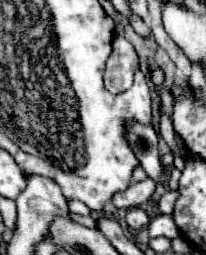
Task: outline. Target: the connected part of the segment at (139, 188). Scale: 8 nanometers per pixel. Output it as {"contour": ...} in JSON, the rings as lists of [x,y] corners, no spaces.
{"contour":[[[146,178],[142,182],[132,182],[126,190],[122,192],[116,192],[112,196],[112,204],[116,208],[132,208],[132,206],[140,206],[144,204],[146,200],[152,198],[154,194],[154,188],[156,188],[156,182],[152,178]]]}

